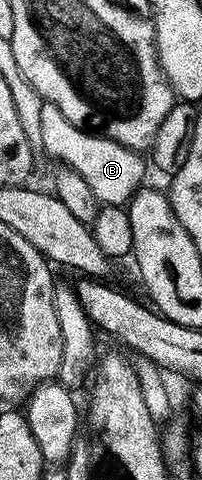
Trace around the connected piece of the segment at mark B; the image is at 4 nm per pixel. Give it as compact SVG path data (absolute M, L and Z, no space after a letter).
M44 102L41 109L41 135L43 135L46 154L50 158L53 156L61 160L66 168L79 173L102 204L124 206L144 184L145 163L142 159L144 156L140 152L129 149L115 140L107 140L105 137L98 137L96 134L75 127L74 124L67 122L67 117L63 115L59 107L49 102Z

